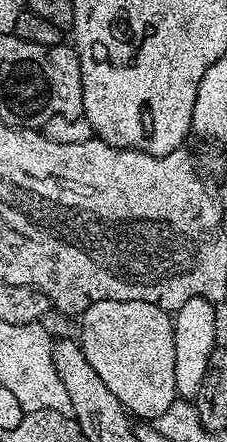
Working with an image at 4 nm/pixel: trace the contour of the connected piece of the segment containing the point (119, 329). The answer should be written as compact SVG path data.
M126 300L95 302L79 316L79 343L91 370L95 370L107 390L119 398L122 409L141 422L157 419L178 399L173 319L159 306L151 306L151 302Z

